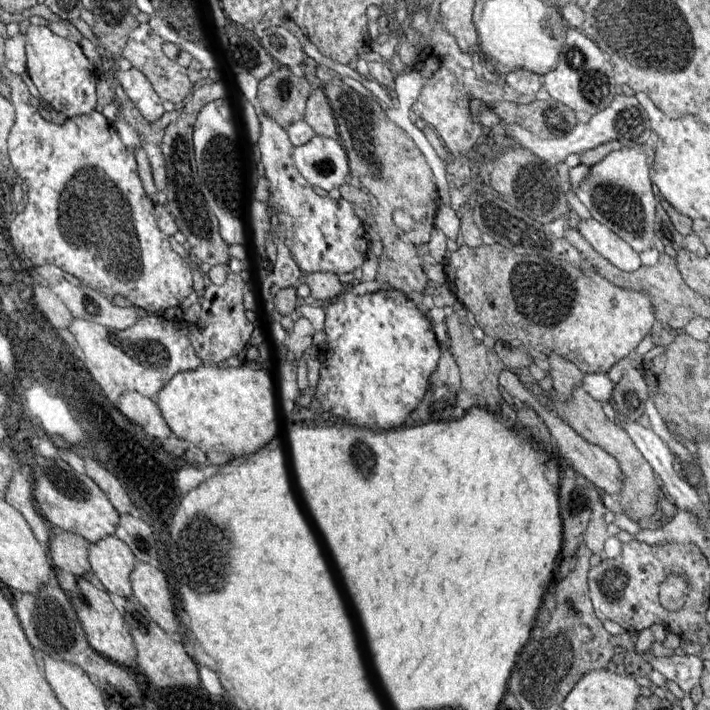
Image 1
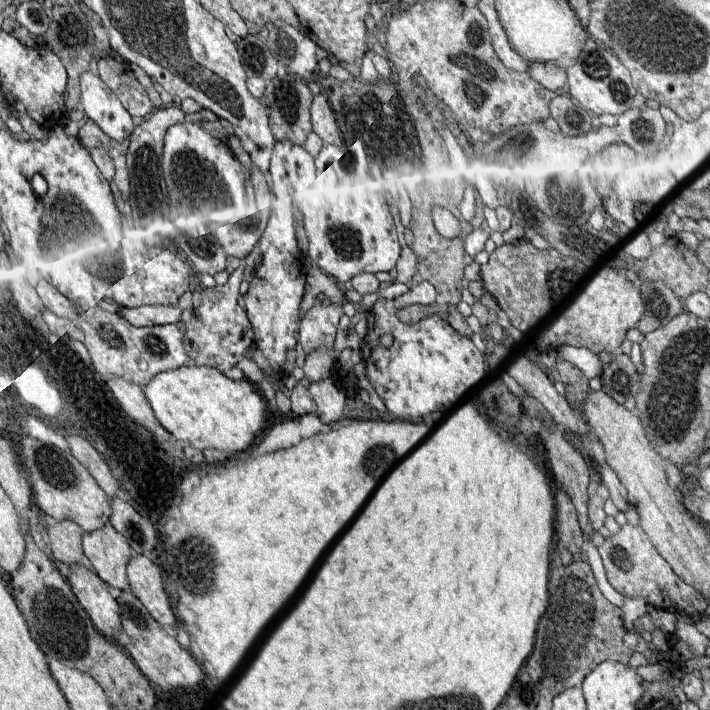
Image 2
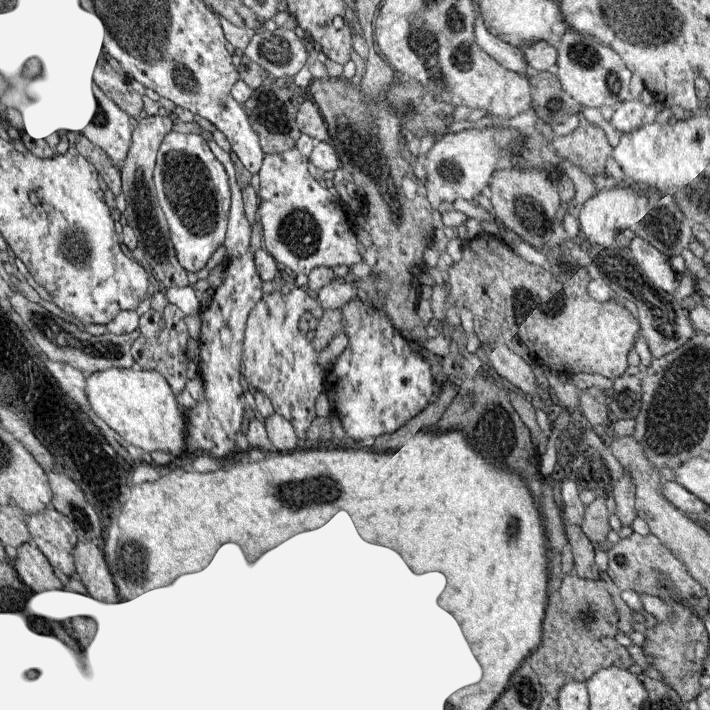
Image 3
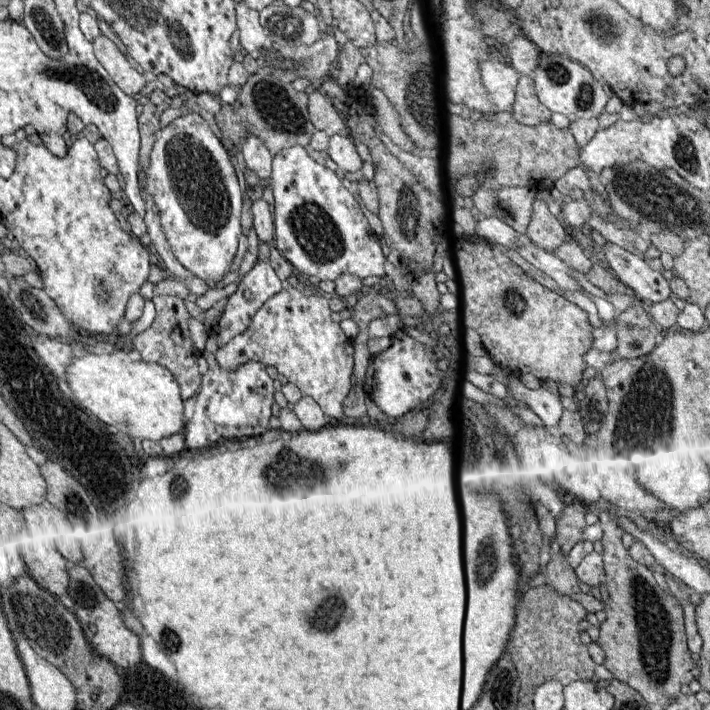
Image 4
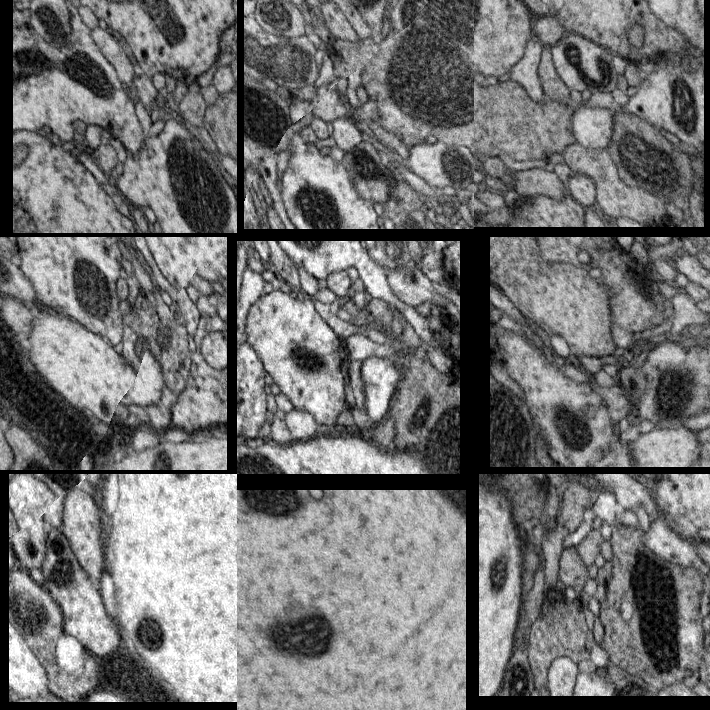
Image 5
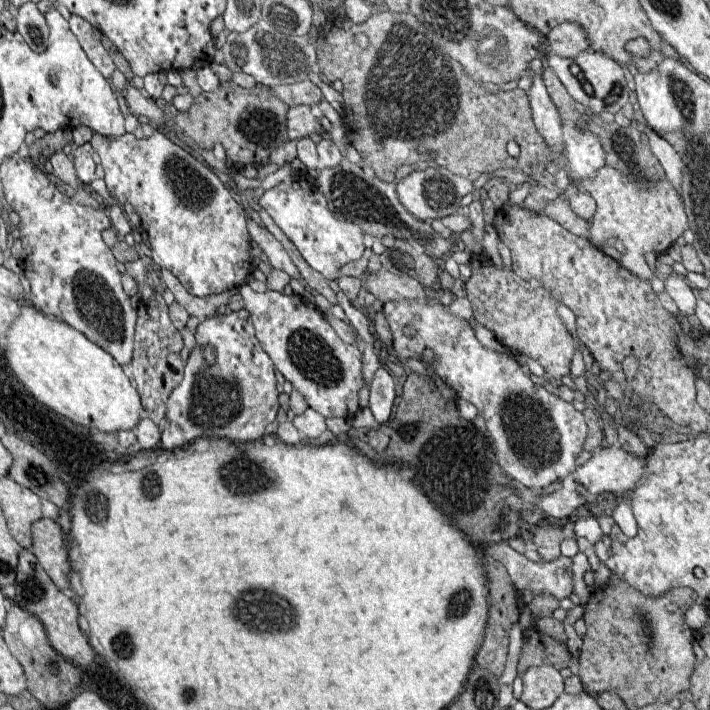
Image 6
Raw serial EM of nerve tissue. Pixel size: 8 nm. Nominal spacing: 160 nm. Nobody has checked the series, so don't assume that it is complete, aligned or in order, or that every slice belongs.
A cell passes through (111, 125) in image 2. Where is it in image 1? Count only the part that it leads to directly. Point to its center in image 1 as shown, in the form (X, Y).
(140, 90)

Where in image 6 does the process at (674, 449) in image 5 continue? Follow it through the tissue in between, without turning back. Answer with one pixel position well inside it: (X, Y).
(614, 470)

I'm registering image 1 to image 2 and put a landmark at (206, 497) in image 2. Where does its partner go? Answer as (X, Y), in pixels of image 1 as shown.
(195, 492)

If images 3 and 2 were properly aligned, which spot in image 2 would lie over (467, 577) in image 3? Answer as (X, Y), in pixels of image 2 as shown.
(462, 571)

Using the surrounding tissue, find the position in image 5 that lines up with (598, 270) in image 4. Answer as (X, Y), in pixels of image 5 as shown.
(642, 254)

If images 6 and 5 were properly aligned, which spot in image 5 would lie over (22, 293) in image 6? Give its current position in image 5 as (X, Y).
(14, 278)

